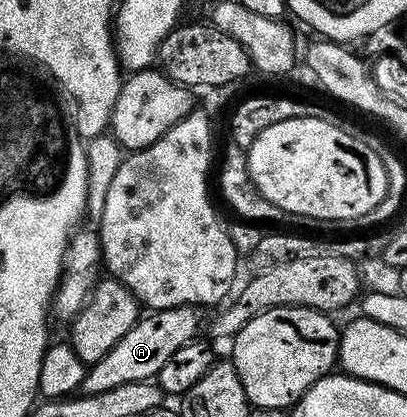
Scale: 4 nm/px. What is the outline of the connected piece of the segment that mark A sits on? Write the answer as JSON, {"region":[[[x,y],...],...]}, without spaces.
{"region":[[[186,305],[142,314],[137,324],[127,329],[123,338],[100,361],[88,364],[80,394],[107,393],[107,389],[116,389],[131,381],[156,380],[159,369],[163,369],[164,363],[171,358],[171,353],[175,353],[175,349],[183,349],[183,345],[198,338],[197,326],[201,319],[197,316],[197,311],[196,306]]]}

